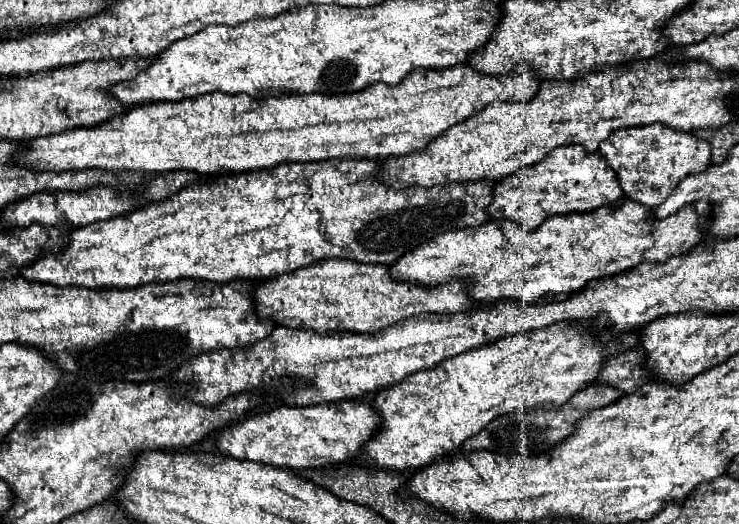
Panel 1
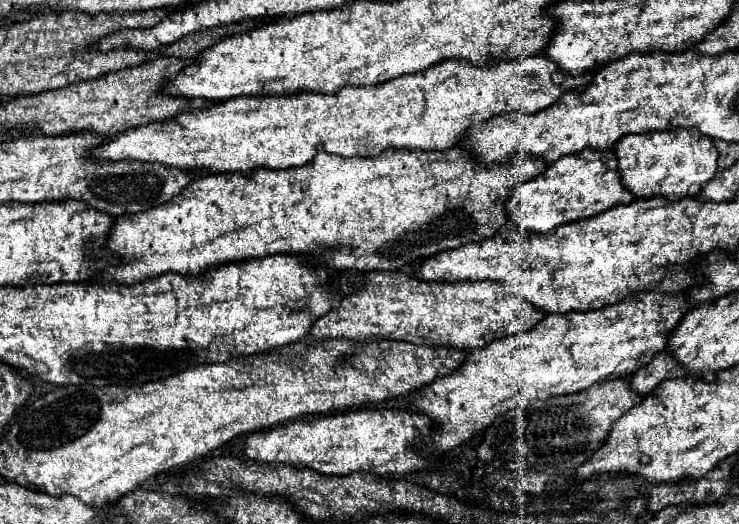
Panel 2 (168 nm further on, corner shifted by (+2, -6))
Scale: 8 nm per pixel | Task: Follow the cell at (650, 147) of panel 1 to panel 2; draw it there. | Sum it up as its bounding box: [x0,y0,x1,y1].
[614,129,718,199]

